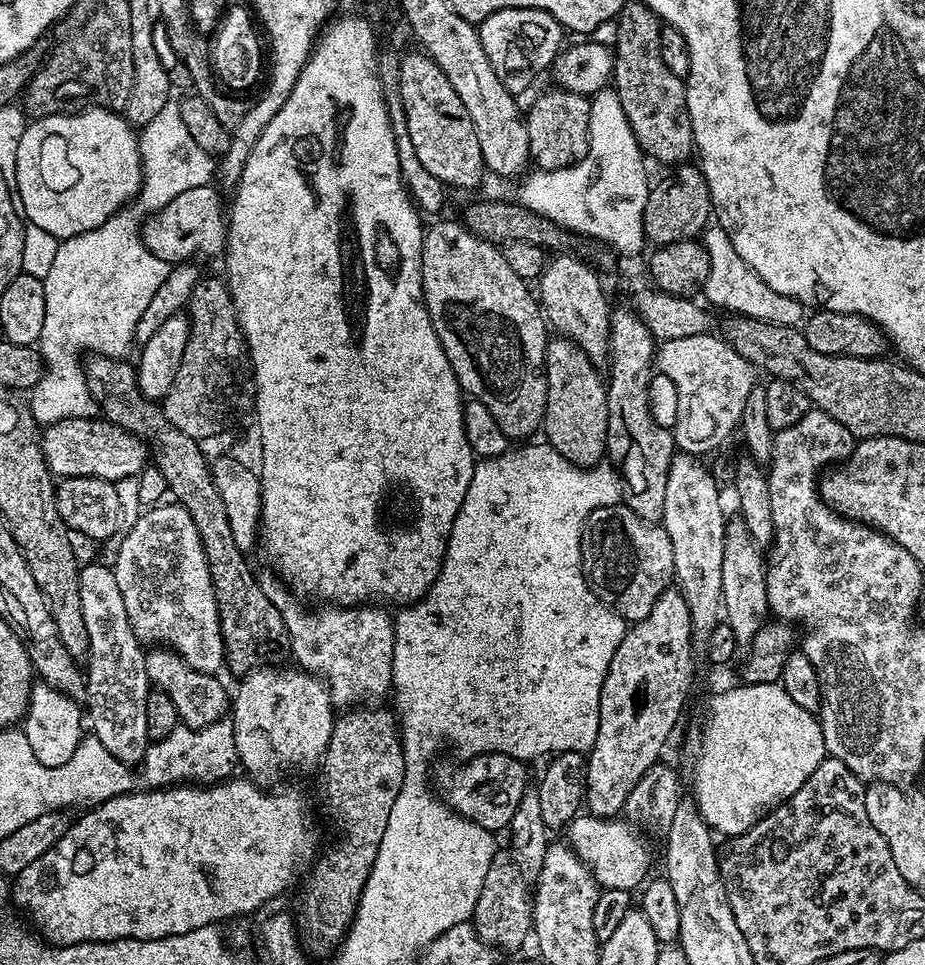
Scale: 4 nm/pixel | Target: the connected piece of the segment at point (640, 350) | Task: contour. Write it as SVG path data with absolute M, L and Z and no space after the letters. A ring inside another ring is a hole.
M631 307L620 308L611 313L612 337L610 338L610 363L606 368L606 387L608 390L608 441L607 455L613 465L618 467L622 477L622 492L626 497L626 507L638 514L638 518L649 522L660 522L664 519L666 506L666 476L670 474L670 462L678 449L671 431L668 432L652 417L652 404L648 401L648 383L654 376L654 357L658 342L650 334L650 330L636 315Z

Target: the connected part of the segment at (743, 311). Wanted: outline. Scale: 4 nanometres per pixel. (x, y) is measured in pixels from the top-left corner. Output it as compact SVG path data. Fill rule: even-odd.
M719 226L705 228L702 233L702 243L710 258L710 274L706 278L702 293L703 299L709 305L717 304L718 307L725 308L725 313L728 314L749 316L762 322L781 324L791 328L805 323L805 305L794 298L770 290L770 286L766 286L766 282L762 282L762 278L758 278L758 274L754 274L754 270L750 270L746 262L742 262L738 250L734 250L724 228Z

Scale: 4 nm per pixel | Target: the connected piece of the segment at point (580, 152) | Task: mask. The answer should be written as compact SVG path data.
M552 86L549 92L544 92L532 104L532 109L527 109L526 123L528 125L528 155L531 163L539 171L553 172L559 168L568 168L571 164L578 163L588 153L588 131L590 130L589 97L577 92L567 92L559 86Z

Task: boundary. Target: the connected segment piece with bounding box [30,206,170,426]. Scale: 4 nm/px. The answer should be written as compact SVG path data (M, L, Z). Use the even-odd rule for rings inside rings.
M125 206L109 220L102 222L102 226L72 236L69 240L59 241L50 274L43 279L46 290L46 322L42 322L38 351L44 360L44 373L30 389L30 407L37 425L47 426L59 420L83 416L95 417L98 405L87 389L82 354L96 353L124 358L128 356L128 347L133 347L138 318L142 318L142 310L146 310L150 298L154 298L158 286L162 286L170 271L170 265L152 254L141 240L141 227L141 221L136 221L136 212L132 206Z

